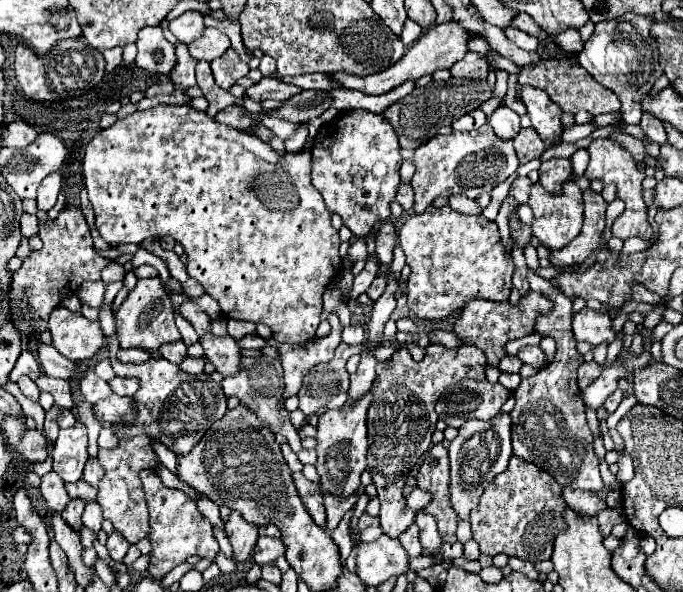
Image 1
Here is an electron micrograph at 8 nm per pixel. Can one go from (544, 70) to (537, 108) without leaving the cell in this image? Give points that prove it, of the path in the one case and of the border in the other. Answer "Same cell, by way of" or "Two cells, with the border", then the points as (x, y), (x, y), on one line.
Two cells, with the border (522, 101), (520, 96), (521, 89), (525, 85), (531, 85), (532, 88), (537, 88), (547, 93), (551, 101), (559, 105), (564, 112)

